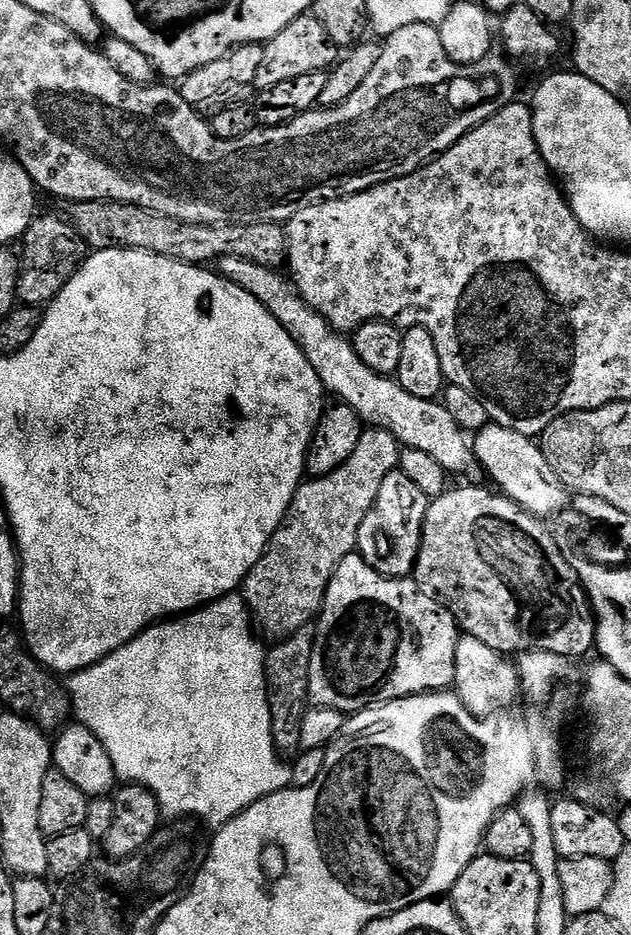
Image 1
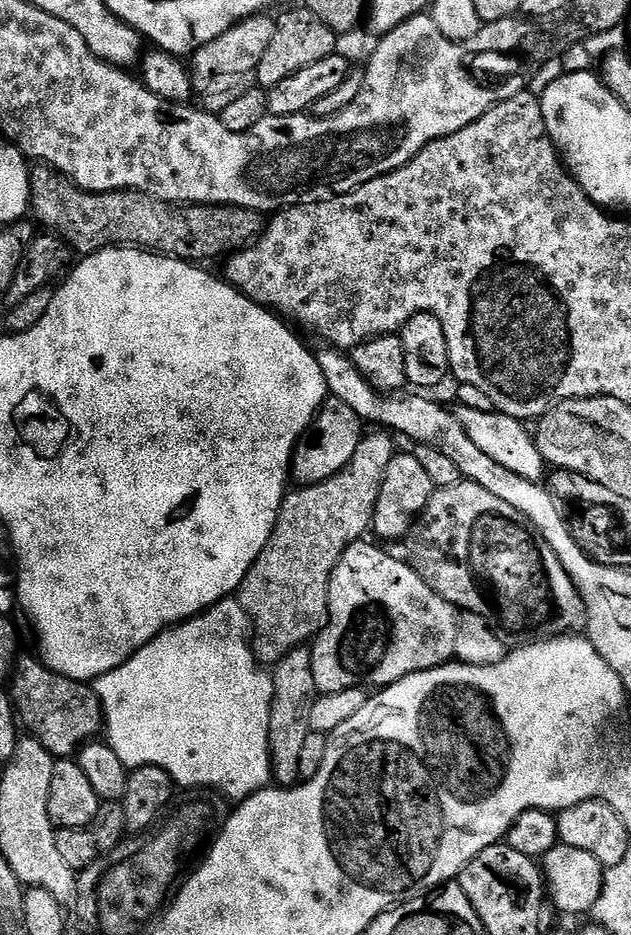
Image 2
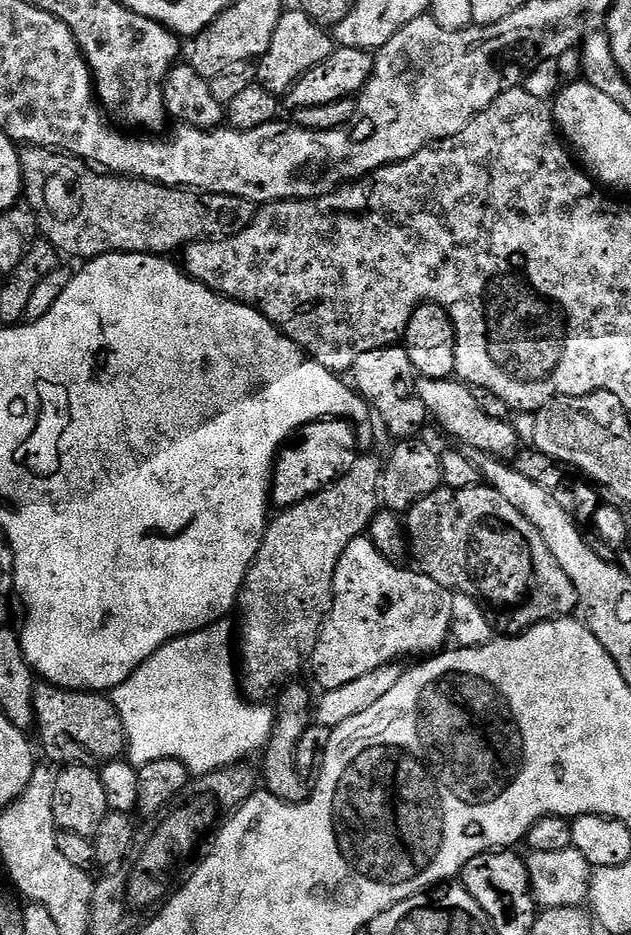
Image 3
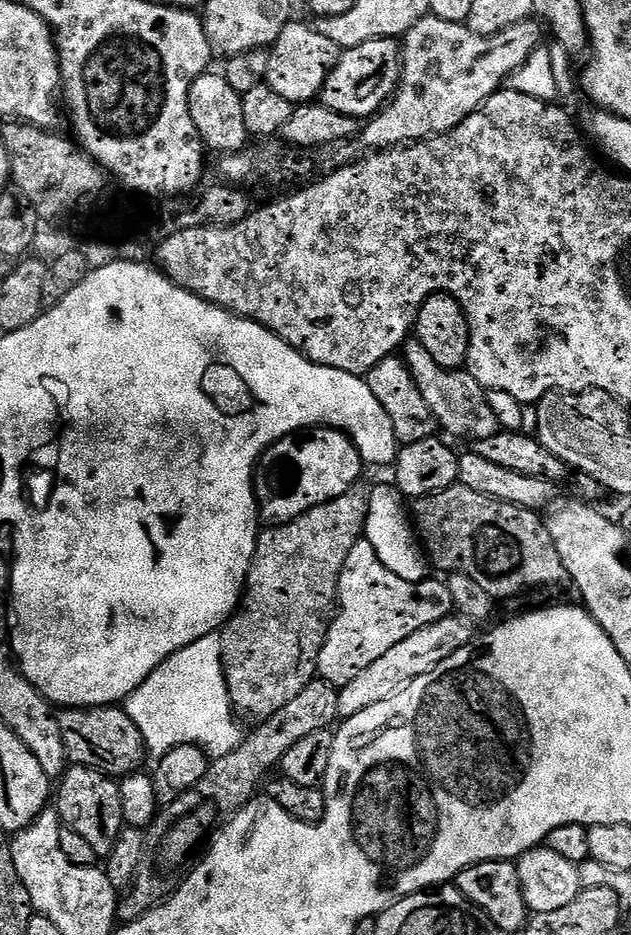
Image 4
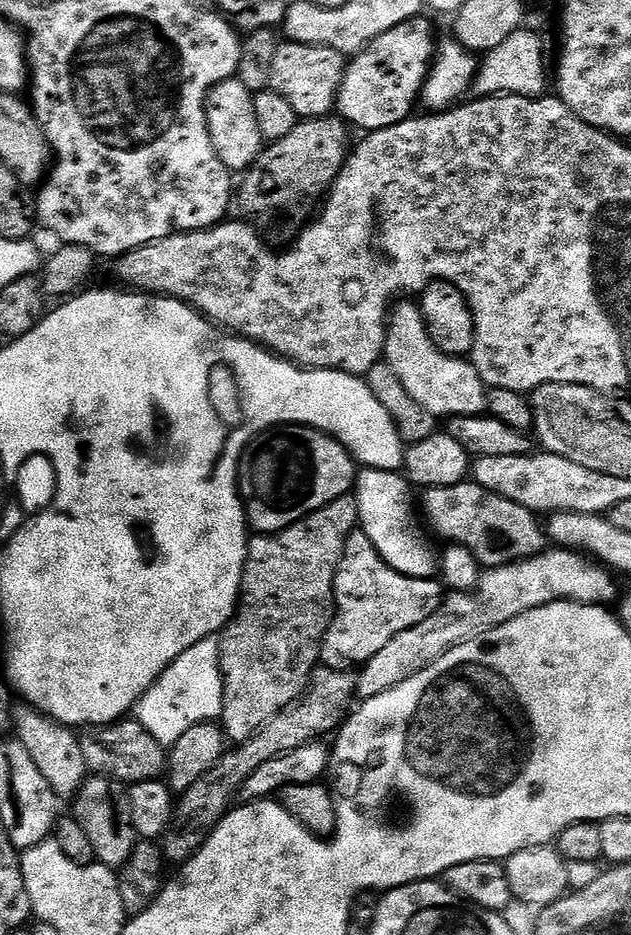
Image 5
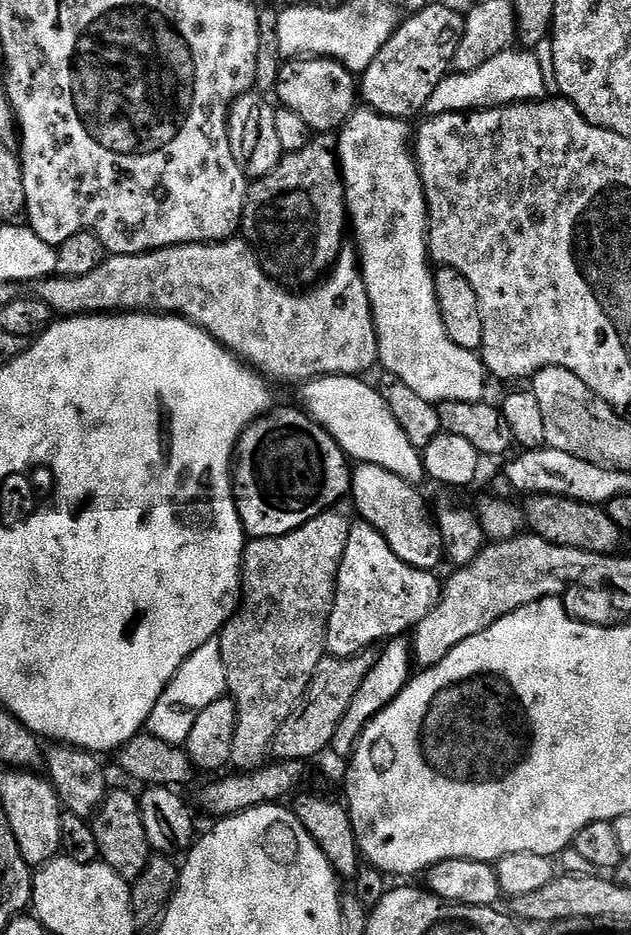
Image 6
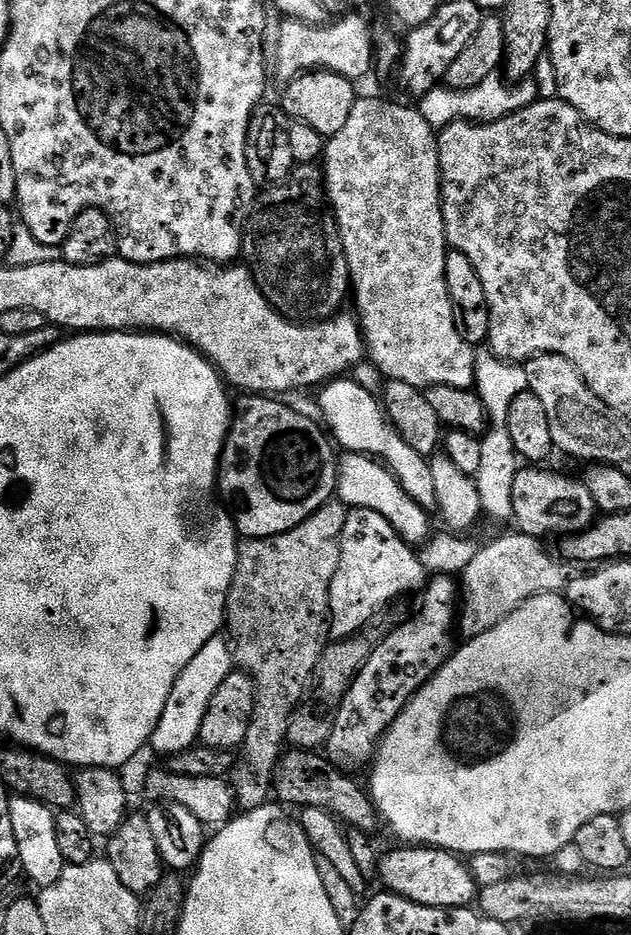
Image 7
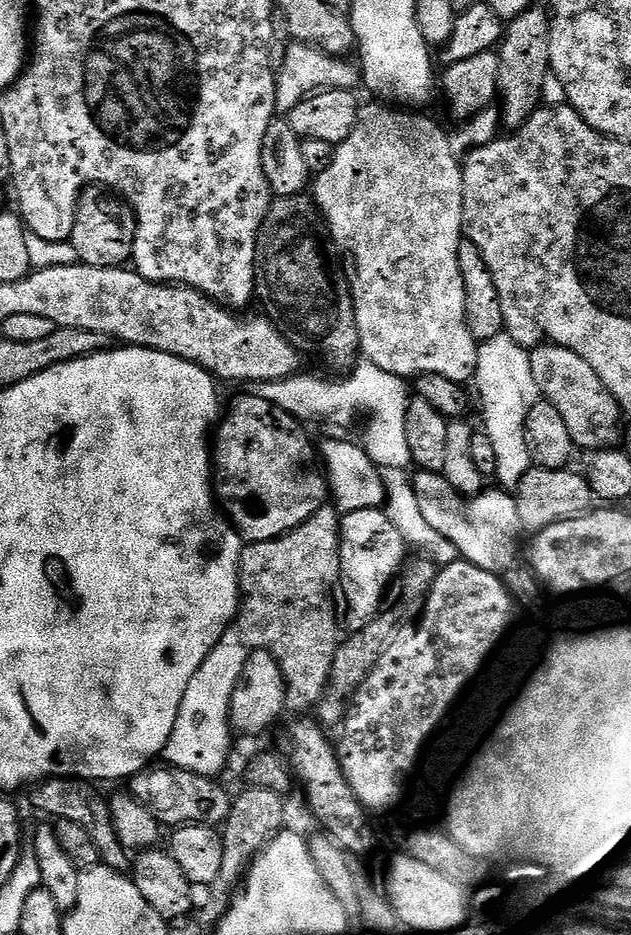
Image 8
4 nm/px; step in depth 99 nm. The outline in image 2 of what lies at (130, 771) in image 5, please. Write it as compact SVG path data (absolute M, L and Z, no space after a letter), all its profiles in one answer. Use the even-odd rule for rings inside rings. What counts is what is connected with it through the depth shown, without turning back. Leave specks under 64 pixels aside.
M17 655L16 665L12 667L10 695L15 715L23 727L24 724L28 727L27 735L38 741L53 758L75 757L85 744L95 741L99 737L96 735L101 735L104 726L104 711L96 696L95 687L89 686L83 680L71 680L60 676L50 671L43 660L32 656Z

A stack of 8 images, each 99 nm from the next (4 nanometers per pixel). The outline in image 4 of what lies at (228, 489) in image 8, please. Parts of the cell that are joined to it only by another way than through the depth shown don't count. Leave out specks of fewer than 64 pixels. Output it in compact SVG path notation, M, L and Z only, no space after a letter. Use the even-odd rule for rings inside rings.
M317 426L284 436L266 448L256 463L254 483L259 519L268 526L288 524L294 518L306 514L306 510L314 506L322 506L357 487L361 483L360 471L365 471L365 468L364 460L360 456L360 451L354 446L354 442L337 428Z

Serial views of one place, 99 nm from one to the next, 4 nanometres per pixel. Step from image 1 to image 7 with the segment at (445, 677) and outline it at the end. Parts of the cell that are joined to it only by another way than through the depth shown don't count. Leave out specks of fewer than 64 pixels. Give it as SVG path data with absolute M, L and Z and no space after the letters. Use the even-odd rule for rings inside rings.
M348 508L346 526L342 526L340 535L340 557L338 570L334 570L334 582L330 582L328 597L328 619L330 621L330 636L333 641L349 640L351 636L359 636L364 628L391 600L404 596L407 592L419 593L426 584L426 571L420 561L417 549L407 544L394 530L394 526L382 514L365 508Z

